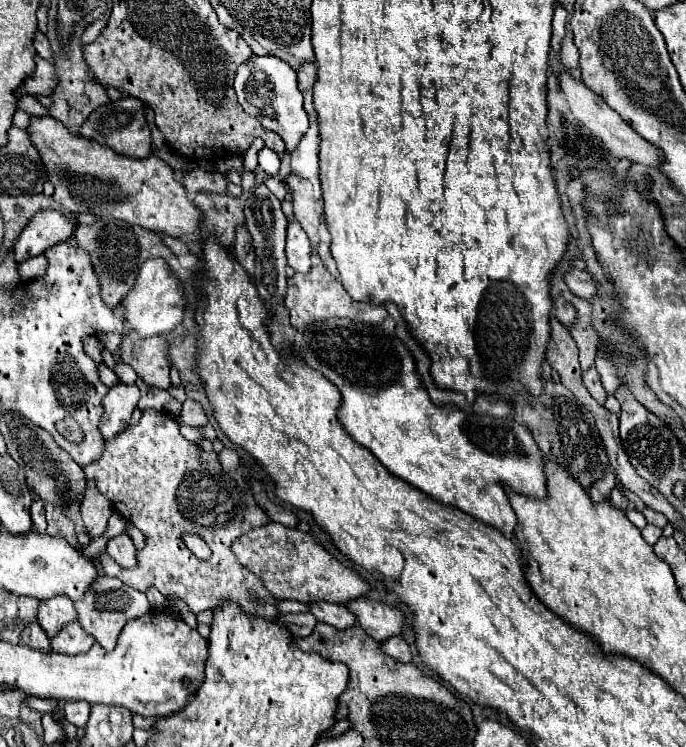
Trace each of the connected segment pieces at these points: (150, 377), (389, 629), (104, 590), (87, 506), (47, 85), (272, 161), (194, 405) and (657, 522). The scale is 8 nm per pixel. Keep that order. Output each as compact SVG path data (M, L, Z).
M124 334L120 358L132 366L138 378L152 388L170 388L170 364L166 358L166 340L162 336L140 342L136 334Z
M360 596L348 602L346 608L356 616L356 624L378 642L382 642L384 638L392 638L402 630L402 612L368 596Z
M98 576L94 580L94 584L86 590L84 594L84 600L78 600L74 602L76 610L78 610L78 620L82 624L82 628L96 638L96 642L112 652L114 646L116 646L116 640L122 632L122 628L130 622L130 620L136 620L136 618L142 618L144 614L148 614L148 610L152 608L146 594L126 586L122 580L118 578L110 578L110 576Z
M88 488L84 492L84 500L80 506L80 514L84 520L84 526L90 530L92 536L102 536L108 524L108 518L112 516L112 504L98 494L96 488Z
M38 54L34 56L34 62L36 62L36 68L30 76L24 78L22 90L32 96L40 96L40 94L46 96L52 92L52 86L54 86L54 66L52 66L52 72L46 72L48 62L44 58L40 58Z
M262 148L262 150L258 152L258 164L260 164L260 168L262 168L266 174L276 176L276 174L278 174L278 168L280 168L280 158L278 158L272 150Z
M188 398L182 404L182 410L176 416L176 420L182 426L194 426L196 428L196 426L204 426L206 424L206 414L204 414L204 410L202 410L202 406L198 402L194 402L194 400Z
M645 507L642 513L648 524L652 524L662 529L668 523L667 518L662 513L652 508Z

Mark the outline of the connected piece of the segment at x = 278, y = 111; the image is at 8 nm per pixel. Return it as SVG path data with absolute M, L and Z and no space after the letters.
M250 56L236 72L234 90L242 108L258 118L266 130L280 134L286 152L291 153L308 130L308 116L302 108L302 92L296 86L294 68L274 56Z

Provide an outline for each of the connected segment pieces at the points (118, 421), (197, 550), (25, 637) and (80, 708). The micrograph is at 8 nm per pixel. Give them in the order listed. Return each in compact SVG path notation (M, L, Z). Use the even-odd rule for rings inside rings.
M116 384L108 390L102 400L104 416L100 422L100 432L104 438L114 438L118 432L126 430L130 416L140 400L140 390L136 384Z
M184 534L182 542L186 544L186 548L200 560L208 560L210 558L210 548L208 544L198 536L198 534Z
M32 622L32 624L28 624L28 626L22 630L20 642L26 644L26 646L34 646L36 650L50 650L48 636L46 636L44 628L40 626L40 622Z
M64 702L64 716L70 724L84 728L90 718L90 706L86 702Z

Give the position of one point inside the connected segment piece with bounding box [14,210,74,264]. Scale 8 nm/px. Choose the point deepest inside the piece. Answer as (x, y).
(48, 228)

